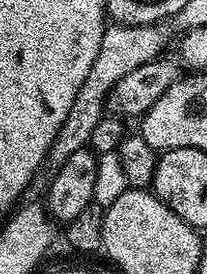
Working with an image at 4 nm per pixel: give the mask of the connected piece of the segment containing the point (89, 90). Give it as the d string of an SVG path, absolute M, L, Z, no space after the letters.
M159 23L156 25L116 25L107 24L104 31L104 39L100 39L100 51L96 51L96 63L88 71L88 79L84 79L84 84L80 86L80 91L76 91L76 99L72 99L72 111L68 111L68 116L64 118L64 123L60 131L56 131L56 139L46 156L45 168L53 171L64 167L64 159L72 156L73 152L85 149L89 146L92 130L96 123L104 115L106 107L106 96L128 75L128 71L136 71L149 61L159 60L166 49L166 44L170 41L169 24Z

